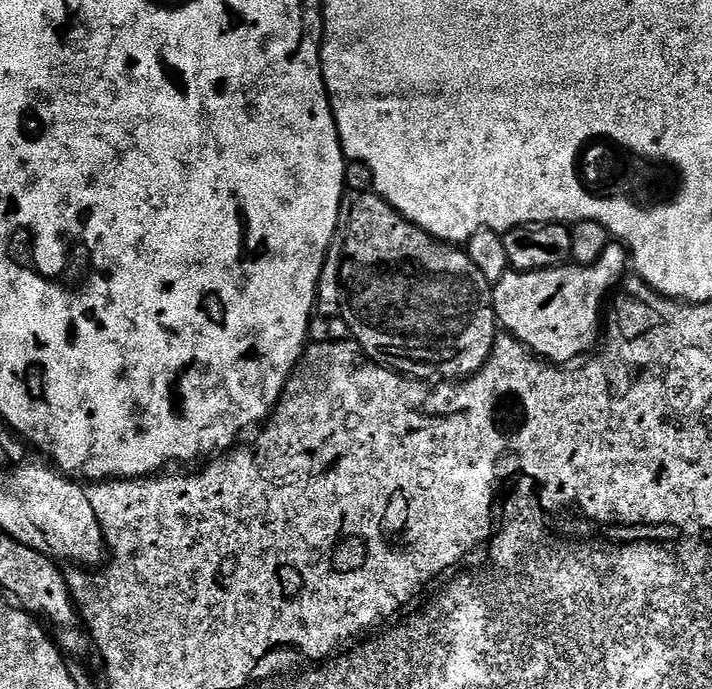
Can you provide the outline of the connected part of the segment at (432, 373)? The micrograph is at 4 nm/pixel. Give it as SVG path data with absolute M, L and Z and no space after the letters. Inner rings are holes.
M381 196L355 197L344 244L340 284L344 287L340 316L346 322L351 339L373 362L401 377L416 382L459 382L481 372L490 358L498 335L498 321L492 308L493 285L482 278L482 270L470 262L463 247L435 240L391 208Z

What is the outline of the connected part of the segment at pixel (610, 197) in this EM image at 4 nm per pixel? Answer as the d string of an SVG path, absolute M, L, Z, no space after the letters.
M604 132L584 136L584 140L576 144L572 176L576 176L576 188L580 188L588 200L596 200L596 204L633 204L637 211L644 213L673 201L680 189L680 176L673 168L655 168L651 161L628 148L623 138Z

